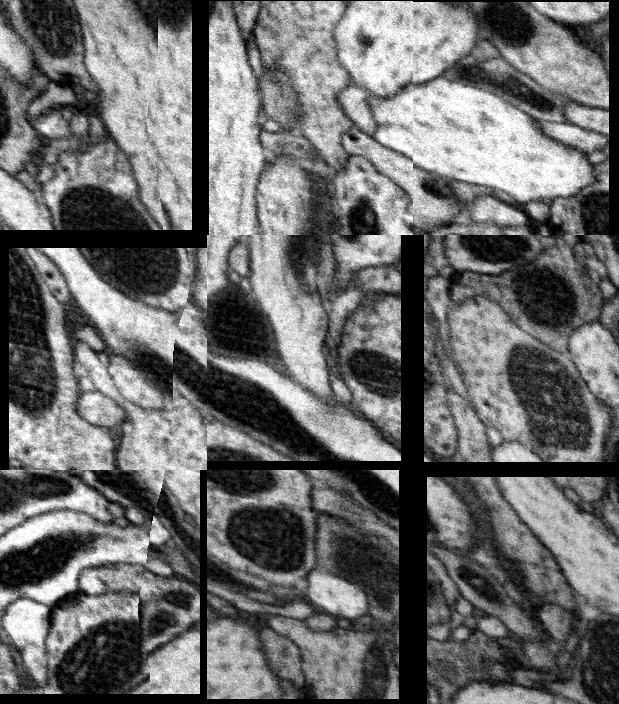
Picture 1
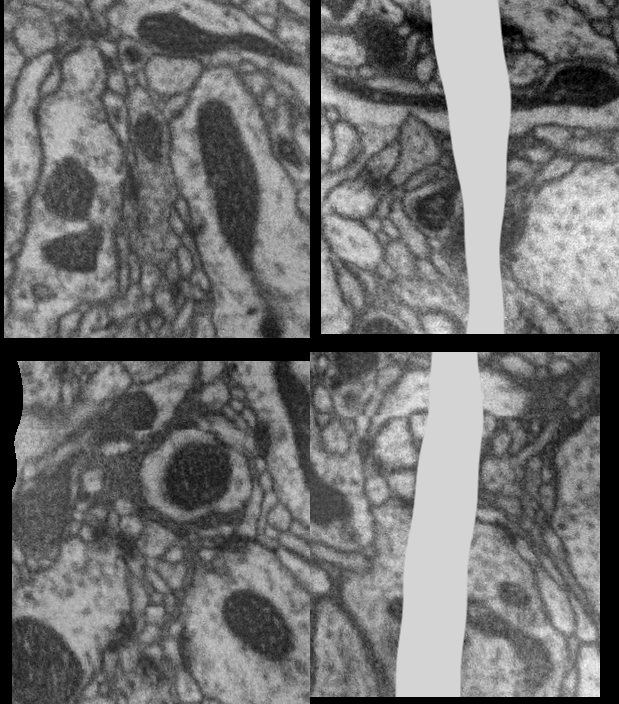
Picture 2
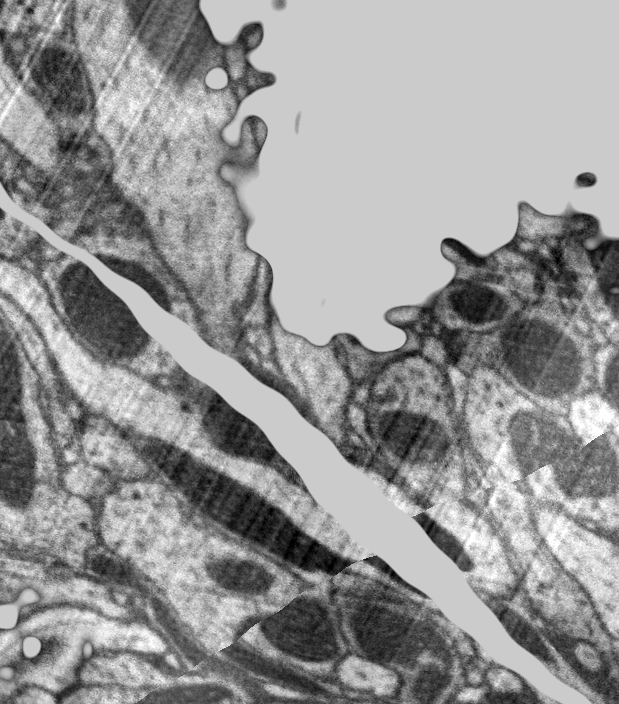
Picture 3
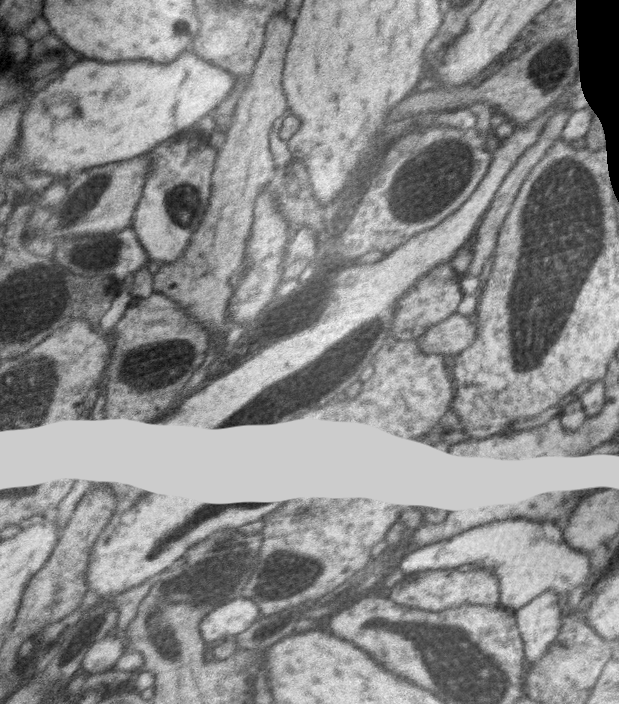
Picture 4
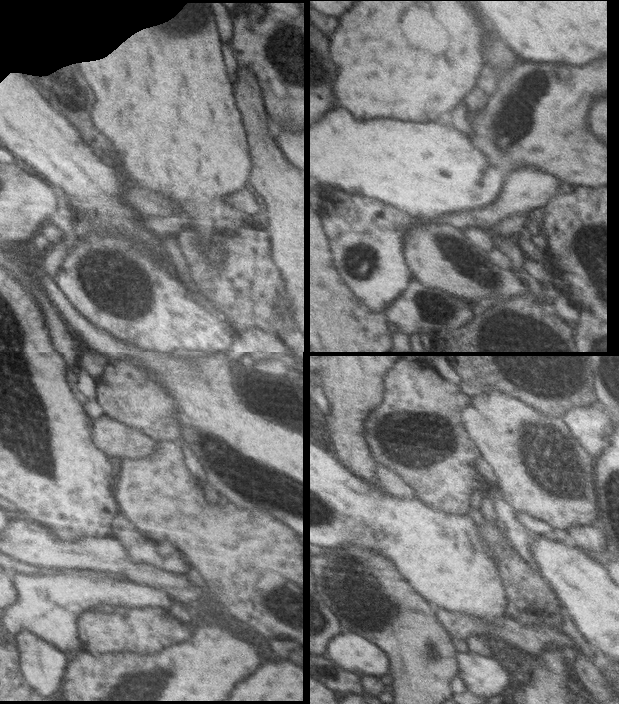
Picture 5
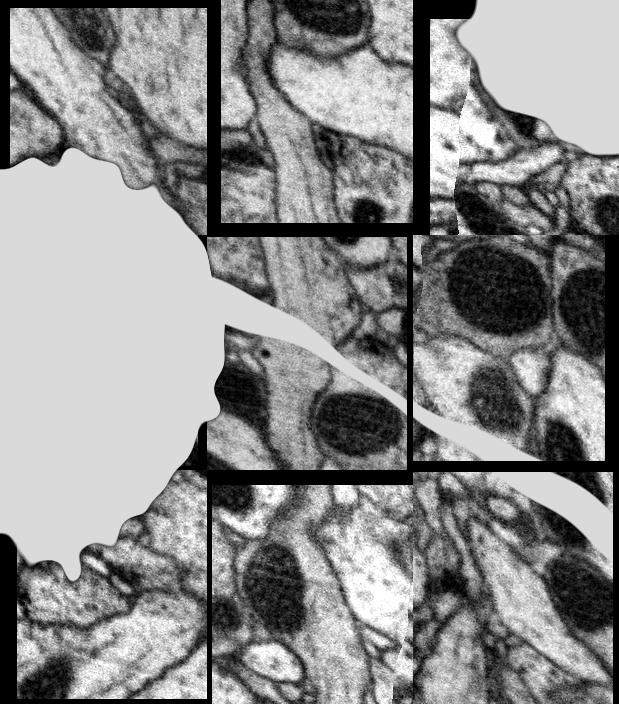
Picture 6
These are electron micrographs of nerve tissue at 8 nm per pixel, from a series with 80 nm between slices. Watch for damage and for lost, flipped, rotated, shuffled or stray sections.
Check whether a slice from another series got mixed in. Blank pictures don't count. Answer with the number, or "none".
2

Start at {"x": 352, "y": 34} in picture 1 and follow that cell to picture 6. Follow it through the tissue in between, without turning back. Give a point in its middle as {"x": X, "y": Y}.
{"x": 443, "y": 35}

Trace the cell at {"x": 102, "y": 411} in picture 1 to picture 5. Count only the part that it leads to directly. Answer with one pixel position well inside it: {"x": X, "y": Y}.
{"x": 115, "y": 438}

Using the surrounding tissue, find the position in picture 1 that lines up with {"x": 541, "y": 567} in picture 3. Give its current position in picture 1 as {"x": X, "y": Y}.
{"x": 514, "y": 533}

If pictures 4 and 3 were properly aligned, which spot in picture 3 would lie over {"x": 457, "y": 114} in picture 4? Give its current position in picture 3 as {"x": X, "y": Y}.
{"x": 81, "y": 236}

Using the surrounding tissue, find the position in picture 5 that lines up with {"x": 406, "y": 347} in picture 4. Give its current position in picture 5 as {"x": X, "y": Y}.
{"x": 155, "y": 445}

